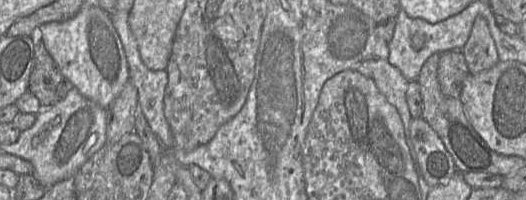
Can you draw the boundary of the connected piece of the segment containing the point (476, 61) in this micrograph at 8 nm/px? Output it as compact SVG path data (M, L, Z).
M483 17L475 19L462 53L471 75L488 70L499 62L494 40Z

